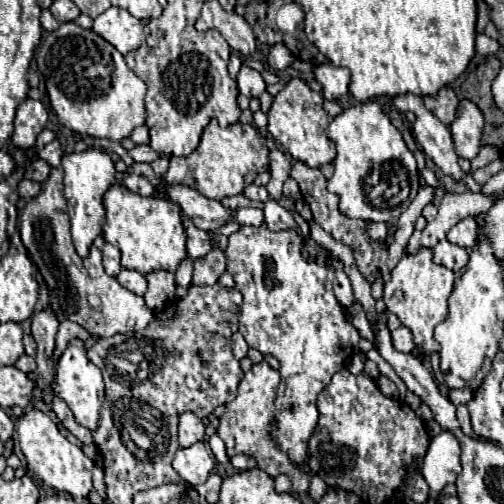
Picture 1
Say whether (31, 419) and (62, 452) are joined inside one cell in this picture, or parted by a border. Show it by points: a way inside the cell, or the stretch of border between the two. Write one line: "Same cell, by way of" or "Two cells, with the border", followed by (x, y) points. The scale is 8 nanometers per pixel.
Same cell, by way of (41, 440)

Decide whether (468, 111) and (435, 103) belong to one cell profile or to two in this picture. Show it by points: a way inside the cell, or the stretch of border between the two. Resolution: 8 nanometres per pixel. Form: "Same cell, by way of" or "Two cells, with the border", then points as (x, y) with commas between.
Two cells, with the border (449, 127), (449, 125), (452, 124), (452, 122), (456, 119), (456, 108), (458, 107), (459, 101)

